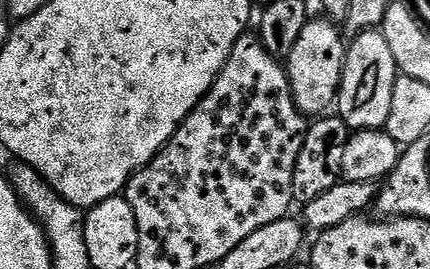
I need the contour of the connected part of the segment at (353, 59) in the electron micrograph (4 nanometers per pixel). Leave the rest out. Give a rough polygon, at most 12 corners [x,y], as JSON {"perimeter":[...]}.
{"perimeter":[[381,29],[346,47],[336,114],[380,130],[400,71]]}

